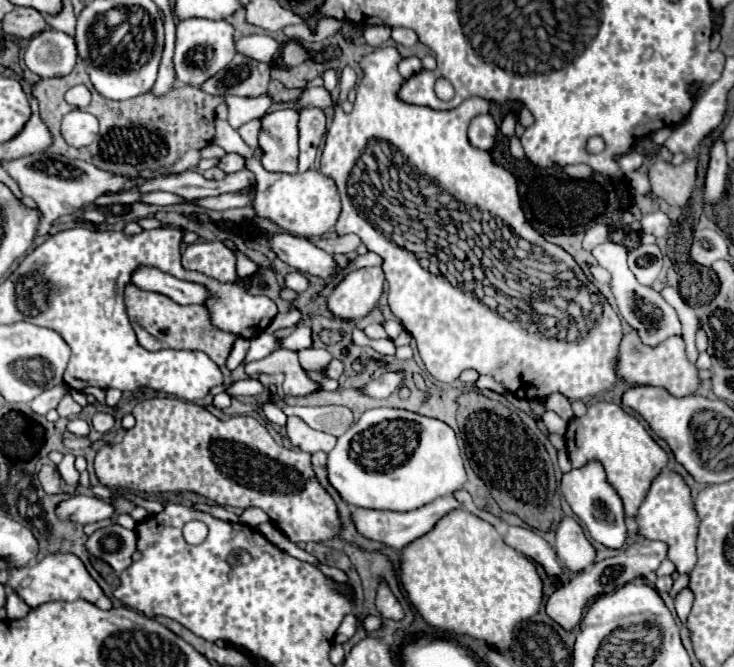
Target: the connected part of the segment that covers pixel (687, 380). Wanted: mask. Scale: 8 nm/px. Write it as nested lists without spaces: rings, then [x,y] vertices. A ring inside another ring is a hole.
[[[628,332],[622,338],[620,344],[620,360],[618,360],[618,376],[624,378],[630,384],[650,384],[650,386],[662,386],[674,396],[690,396],[700,386],[698,382],[698,370],[694,364],[688,362],[684,340],[674,336],[672,340],[666,340],[664,344],[656,348],[648,348],[646,344],[640,344],[640,338],[636,332]]]

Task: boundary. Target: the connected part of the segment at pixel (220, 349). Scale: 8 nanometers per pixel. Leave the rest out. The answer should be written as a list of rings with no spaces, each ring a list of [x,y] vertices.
[[[128,284],[124,288],[124,302],[126,302],[126,314],[136,332],[136,338],[146,350],[164,350],[164,348],[200,350],[200,352],[206,352],[218,366],[224,366],[238,338],[236,334],[216,328],[204,304],[182,306],[170,300],[168,296],[160,296],[158,292],[144,292],[134,284]]]

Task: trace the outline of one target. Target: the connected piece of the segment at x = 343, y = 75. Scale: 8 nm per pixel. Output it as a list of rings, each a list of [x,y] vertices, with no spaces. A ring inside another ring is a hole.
[[[344,68],[344,70],[340,72],[340,96],[338,96],[338,100],[336,100],[338,106],[346,100],[348,90],[354,88],[356,82],[358,82],[358,74],[356,74],[352,68]]]

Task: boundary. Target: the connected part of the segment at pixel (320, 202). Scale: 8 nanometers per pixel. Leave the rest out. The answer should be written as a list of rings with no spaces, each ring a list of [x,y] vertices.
[[[246,159],[246,168],[256,176],[256,214],[268,218],[282,226],[288,232],[294,232],[304,238],[322,236],[333,231],[336,220],[340,216],[340,196],[338,188],[332,178],[324,176],[318,170],[306,170],[304,174],[282,174],[282,172],[268,172],[258,159]]]

